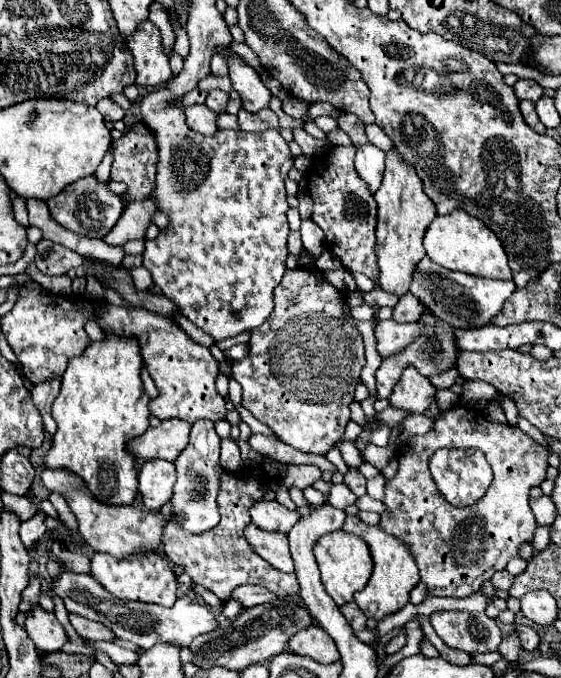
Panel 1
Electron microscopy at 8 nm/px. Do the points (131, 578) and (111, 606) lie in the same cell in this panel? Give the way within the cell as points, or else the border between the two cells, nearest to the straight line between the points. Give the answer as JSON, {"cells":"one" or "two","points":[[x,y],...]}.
{"cells":"two","points":[[97,580],[98,584],[102,585],[102,588],[108,589],[114,596],[120,597],[122,600],[148,603]]}

